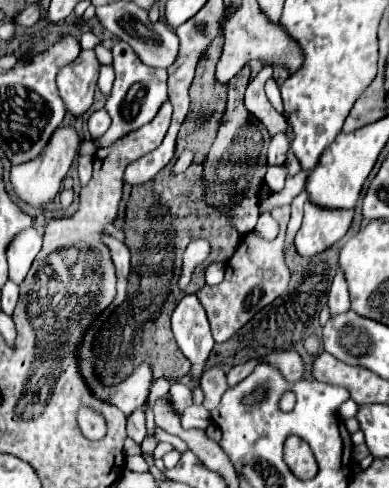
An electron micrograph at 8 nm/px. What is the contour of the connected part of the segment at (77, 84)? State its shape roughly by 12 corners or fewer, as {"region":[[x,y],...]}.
{"region":[[94,50],[58,74],[68,114],[90,110],[100,62]]}

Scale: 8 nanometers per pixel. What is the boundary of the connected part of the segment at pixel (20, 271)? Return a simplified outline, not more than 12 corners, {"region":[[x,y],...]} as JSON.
{"region":[[28,228],[14,238],[8,254],[10,280],[22,284],[42,236]]}

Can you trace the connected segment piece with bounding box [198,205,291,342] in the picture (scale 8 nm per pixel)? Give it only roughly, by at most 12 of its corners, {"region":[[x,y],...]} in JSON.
{"region":[[284,234],[242,236],[218,286],[198,292],[216,342],[234,336],[290,282]]}

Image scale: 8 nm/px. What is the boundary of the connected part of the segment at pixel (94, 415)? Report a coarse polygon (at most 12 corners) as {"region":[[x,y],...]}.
{"region":[[88,406],[78,410],[78,426],[90,440],[106,436],[106,418]]}

